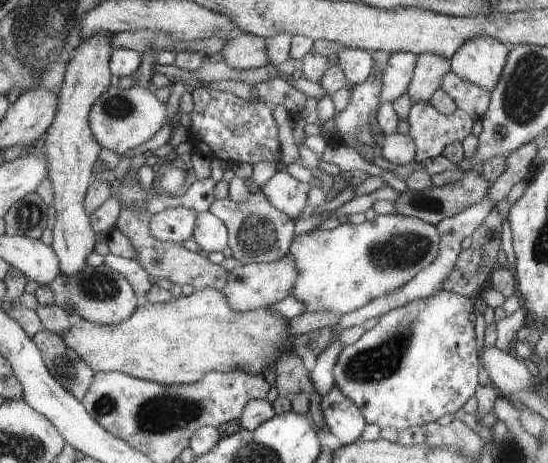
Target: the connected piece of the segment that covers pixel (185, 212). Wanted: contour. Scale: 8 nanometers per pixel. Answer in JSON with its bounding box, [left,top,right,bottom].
[150,208,198,243]

